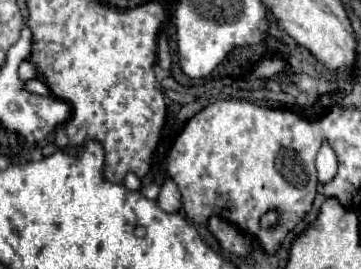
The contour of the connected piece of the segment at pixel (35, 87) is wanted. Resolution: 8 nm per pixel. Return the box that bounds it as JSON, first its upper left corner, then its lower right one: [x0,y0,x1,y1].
[24,79,50,95]

